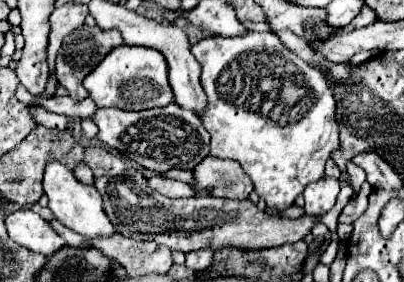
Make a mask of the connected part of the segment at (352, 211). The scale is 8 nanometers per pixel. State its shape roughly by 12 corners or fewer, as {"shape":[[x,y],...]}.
{"shape":[[362,185],[358,197],[340,215],[340,223],[354,223],[368,205],[372,187]]}

